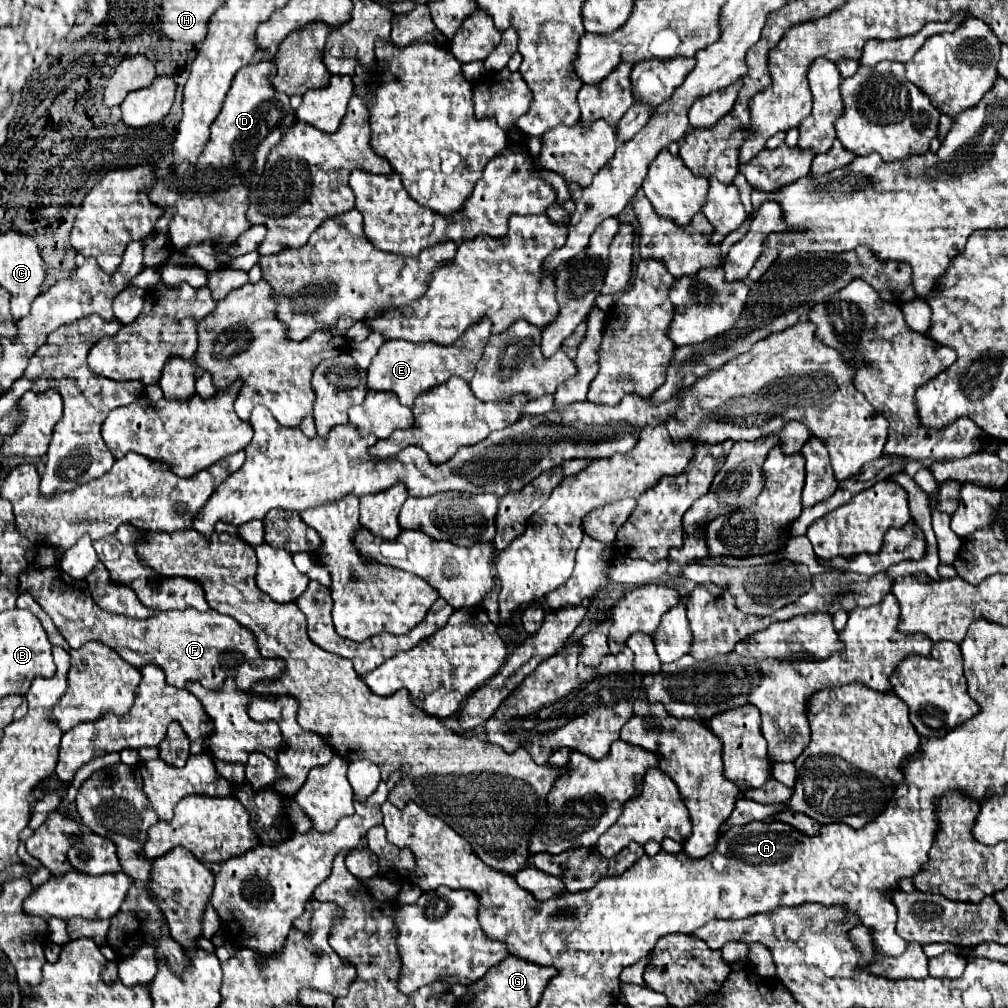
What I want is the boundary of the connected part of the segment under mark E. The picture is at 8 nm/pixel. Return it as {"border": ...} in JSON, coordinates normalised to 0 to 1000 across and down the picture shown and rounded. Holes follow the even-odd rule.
{"border":[[[477,316],[477,320],[471,320],[471,324],[465,324],[465,328],[461,328],[459,334],[445,344],[430,340],[430,338],[422,338],[422,340],[408,340],[408,338],[398,338],[398,336],[384,338],[366,362],[364,384],[370,388],[388,388],[396,394],[396,398],[400,402],[410,404],[414,394],[418,394],[426,386],[441,380],[449,372],[455,372],[461,378],[465,378],[479,352],[485,332],[487,332],[487,320],[483,316]],[[459,360],[463,360],[463,362],[459,362]]]}

